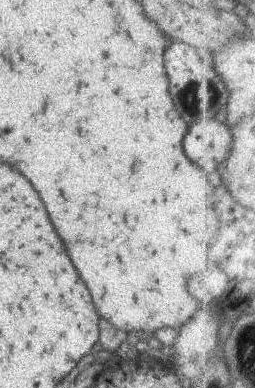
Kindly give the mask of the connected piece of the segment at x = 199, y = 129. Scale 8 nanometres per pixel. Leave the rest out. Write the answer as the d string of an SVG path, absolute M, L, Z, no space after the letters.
M202 120L202 122L194 122L188 126L188 134L184 136L182 140L182 148L184 148L184 154L186 158L196 166L196 168L202 168L202 170L218 170L232 154L232 132L230 128L218 120Z

